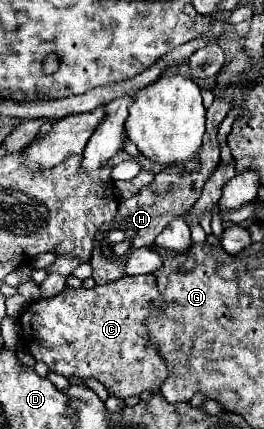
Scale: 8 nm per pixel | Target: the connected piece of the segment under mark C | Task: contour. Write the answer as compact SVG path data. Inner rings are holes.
M153 274L123 276L109 284L97 284L91 290L67 286L59 296L51 300L35 300L29 304L29 308L19 318L21 338L35 360L45 362L49 370L59 372L67 378L95 378L109 390L109 394L129 398L145 390L159 390L167 378L167 366L159 352L155 352L145 332L145 320L155 308L163 308L163 300L159 296Z

